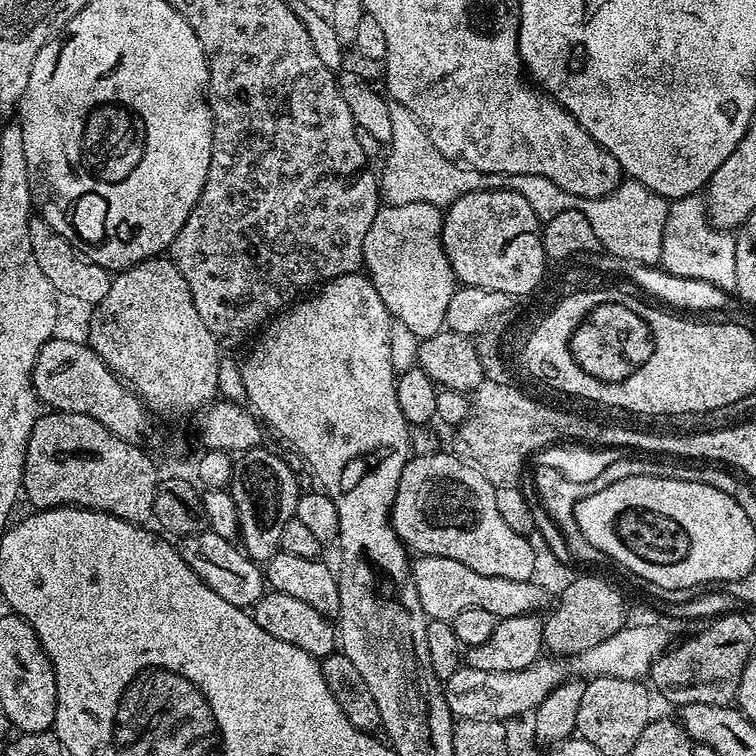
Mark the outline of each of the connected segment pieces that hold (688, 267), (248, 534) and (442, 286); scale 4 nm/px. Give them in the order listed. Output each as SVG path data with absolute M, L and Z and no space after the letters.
M699 195L683 196L669 203L660 264L670 274L702 278L702 282L714 282L714 286L729 294L736 292L736 236L712 225L705 201Z
M267 446L251 448L235 457L232 466L230 491L234 506L238 506L239 543L250 559L267 562L280 551L282 526L296 515L302 485L296 481L296 472L280 456L275 456Z
M432 203L384 204L363 243L363 265L383 305L420 340L445 329L447 307L458 287L442 242L443 225L443 211Z

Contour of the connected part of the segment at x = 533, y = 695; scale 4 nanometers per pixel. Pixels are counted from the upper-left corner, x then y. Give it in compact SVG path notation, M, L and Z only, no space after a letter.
M541 658L532 667L526 670L514 670L513 672L499 672L498 670L474 670L467 666L461 666L450 674L448 680L443 681L444 697L448 703L448 708L452 711L453 717L461 720L499 720L508 722L511 716L520 716L523 712L531 713L554 690L565 680L569 679L569 661L564 658Z

